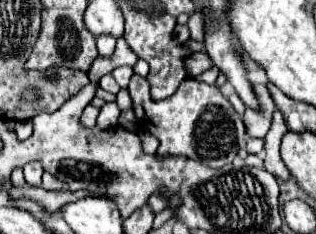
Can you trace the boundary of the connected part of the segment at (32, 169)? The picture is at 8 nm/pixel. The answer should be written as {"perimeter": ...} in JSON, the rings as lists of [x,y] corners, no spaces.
{"perimeter":[[[28,162],[26,166],[24,166],[24,178],[26,178],[26,182],[28,184],[32,184],[32,186],[40,186],[40,178],[42,178],[42,164],[38,164],[38,162]]]}

